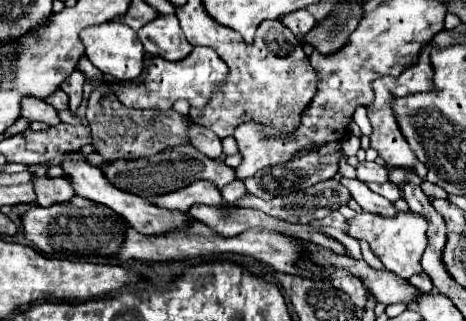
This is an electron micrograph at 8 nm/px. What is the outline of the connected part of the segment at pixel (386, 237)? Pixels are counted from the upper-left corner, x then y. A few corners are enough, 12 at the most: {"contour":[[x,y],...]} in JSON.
{"contour":[[358,212],[348,236],[408,280],[428,244],[420,214]]}

